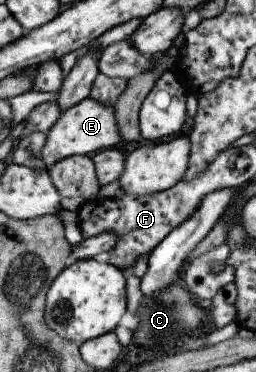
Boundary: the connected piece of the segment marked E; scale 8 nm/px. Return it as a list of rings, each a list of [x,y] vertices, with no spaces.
[[[86,97],[60,114],[56,122],[45,133],[41,160],[44,161],[46,170],[63,158],[72,155],[86,155],[110,147],[117,148],[122,144],[113,108],[112,105],[103,105],[100,101]]]

